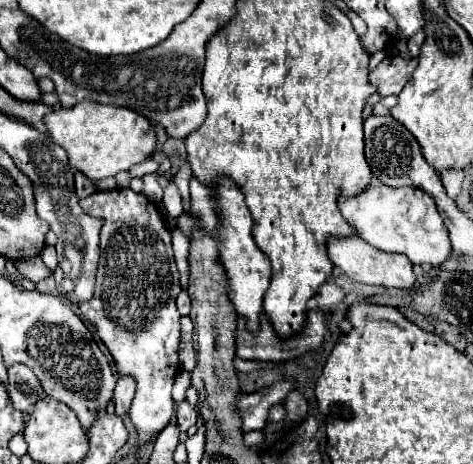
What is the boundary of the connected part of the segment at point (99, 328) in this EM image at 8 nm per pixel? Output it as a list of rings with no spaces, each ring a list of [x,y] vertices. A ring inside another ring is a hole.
[[[131,188],[95,192],[81,200],[81,208],[87,214],[103,218],[105,226],[109,230],[115,226],[115,230],[103,236],[107,242],[103,242],[95,294],[89,302],[81,304],[79,310],[115,358],[119,376],[131,374],[137,382],[129,418],[137,428],[139,442],[145,444],[169,424],[175,412],[171,386],[179,370],[177,348],[181,318],[175,298],[181,288],[179,272],[173,262],[171,232],[157,206]]]

